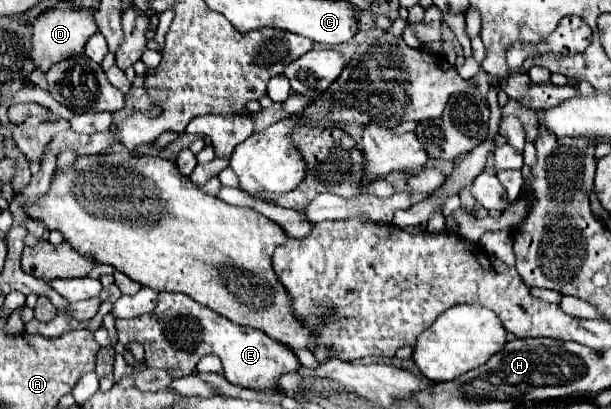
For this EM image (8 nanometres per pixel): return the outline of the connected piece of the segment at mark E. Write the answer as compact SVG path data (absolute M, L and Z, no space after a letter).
M159 293L157 307L149 315L133 319L117 319L115 322L119 343L137 341L145 349L145 365L171 369L175 377L185 377L195 371L195 365L205 355L217 355L223 363L223 375L229 383L263 389L277 387L277 379L283 373L295 371L299 367L293 351L267 337L263 331L253 327L243 327L221 317L207 305L201 305L181 293Z

